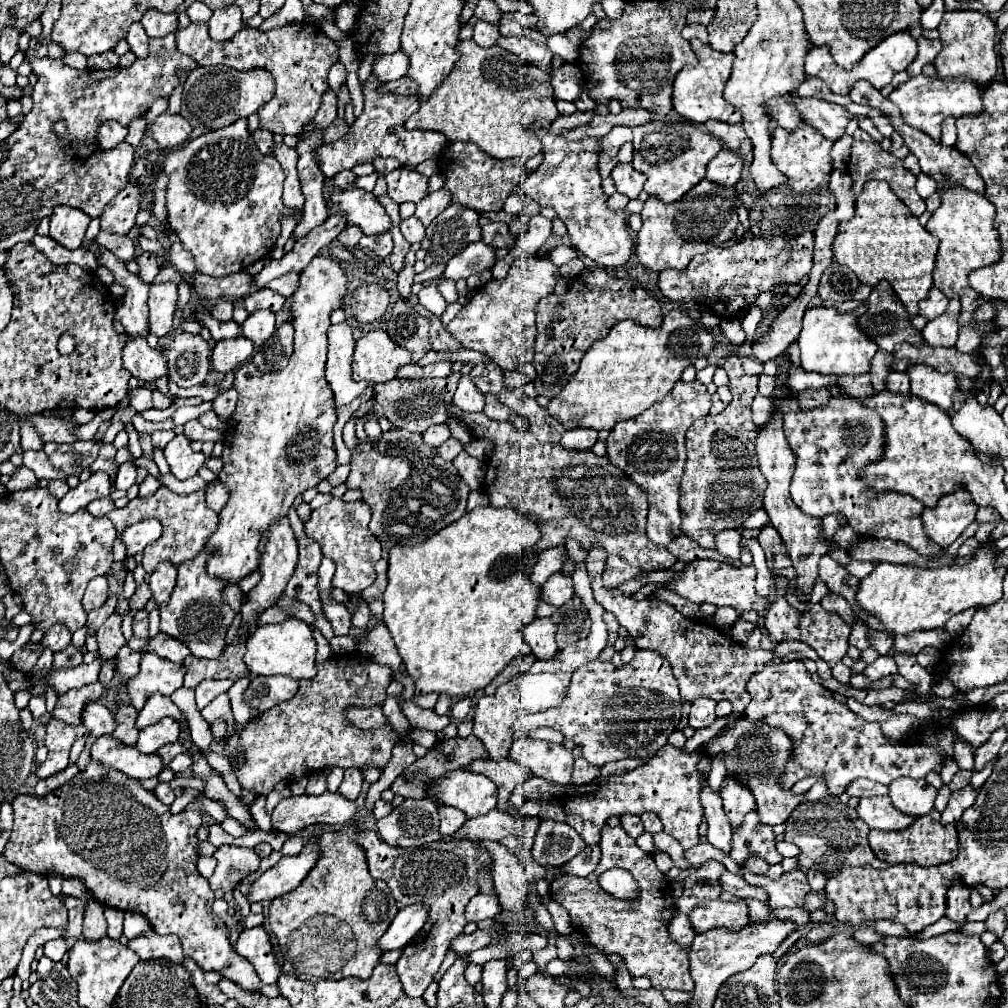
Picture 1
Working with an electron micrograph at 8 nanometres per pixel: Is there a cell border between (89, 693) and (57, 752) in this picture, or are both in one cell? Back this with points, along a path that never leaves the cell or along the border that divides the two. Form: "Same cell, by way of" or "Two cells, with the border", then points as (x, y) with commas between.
Two cells, with the border (53, 716), (54, 718), (56, 718), (56, 720), (62, 721), (64, 722), (64, 724), (67, 725), (82, 725)

